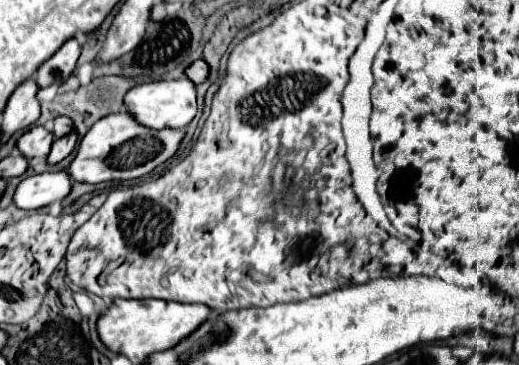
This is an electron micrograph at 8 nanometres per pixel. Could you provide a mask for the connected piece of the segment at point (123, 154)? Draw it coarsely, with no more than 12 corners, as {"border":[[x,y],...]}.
{"border":[[101,118],[67,172],[89,184],[135,180],[173,158],[183,128]]}

